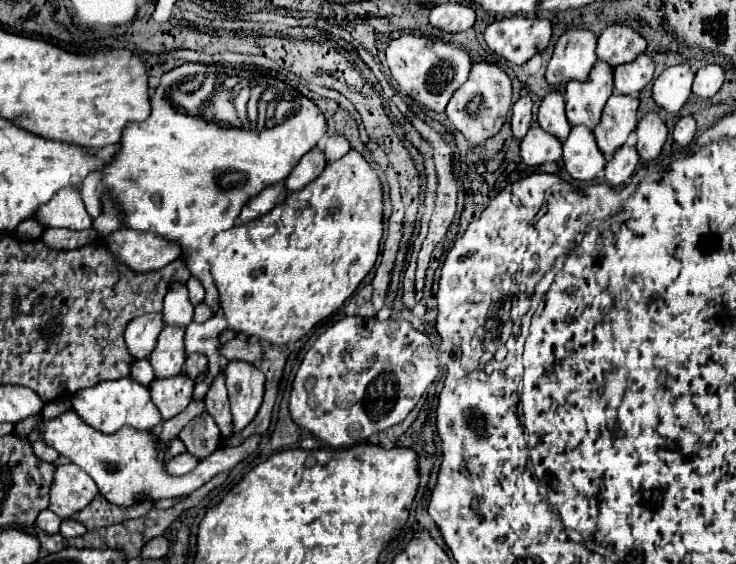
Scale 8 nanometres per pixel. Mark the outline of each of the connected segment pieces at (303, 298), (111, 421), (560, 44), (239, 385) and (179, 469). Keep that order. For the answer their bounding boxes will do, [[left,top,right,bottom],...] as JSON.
[[210,151,382,345],[72,377,162,433],[546,29,596,87],[226,361,264,433],[170,451,200,475]]

